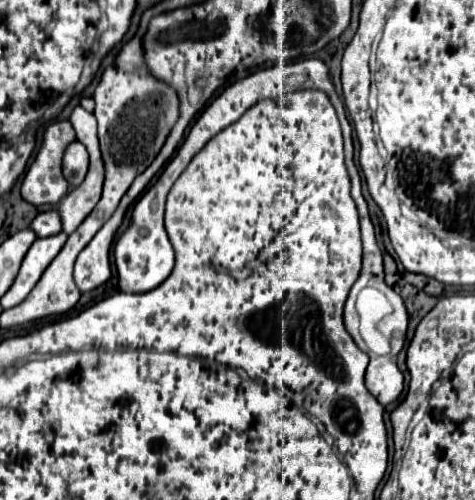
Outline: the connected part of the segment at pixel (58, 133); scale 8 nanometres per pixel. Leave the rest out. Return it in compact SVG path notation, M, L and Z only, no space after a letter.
M56 121L46 129L44 143L42 143L34 163L30 165L30 169L24 177L24 183L22 183L22 197L28 203L32 203L32 205L44 205L44 203L56 205L66 195L68 183L62 175L62 155L64 155L68 143L74 143L74 141L76 141L76 133L74 133L70 121Z

